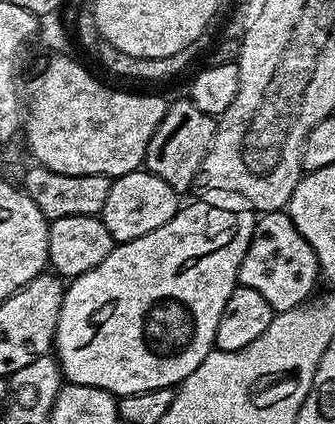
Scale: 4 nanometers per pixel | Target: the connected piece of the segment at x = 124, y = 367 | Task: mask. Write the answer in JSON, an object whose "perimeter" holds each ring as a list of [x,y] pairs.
{"perimeter":[[[197,201],[194,205],[178,208],[176,215],[163,227],[155,227],[148,235],[139,235],[139,239],[131,239],[114,244],[113,249],[99,263],[99,267],[91,267],[83,275],[72,278],[65,285],[63,303],[59,307],[59,323],[55,327],[53,336],[53,349],[57,363],[61,367],[61,376],[68,384],[82,385],[83,387],[99,387],[103,391],[113,394],[120,399],[127,395],[135,395],[143,391],[155,391],[156,389],[173,389],[181,384],[207,354],[212,353],[215,346],[215,327],[219,327],[219,315],[223,315],[223,307],[227,307],[227,299],[231,299],[233,290],[238,288],[237,272],[243,263],[243,255],[247,255],[247,247],[253,238],[253,232],[257,226],[258,214],[252,208],[224,209],[221,205],[208,205],[205,201]]]}

